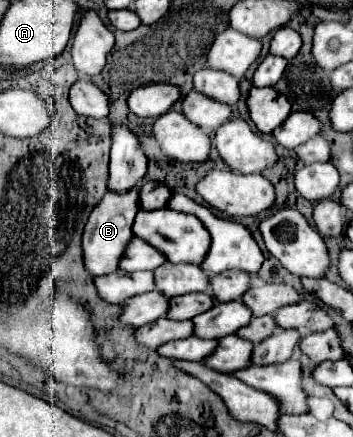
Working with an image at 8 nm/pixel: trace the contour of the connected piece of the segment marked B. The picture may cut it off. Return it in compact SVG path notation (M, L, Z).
M138 187L130 189L130 193L106 191L102 201L94 207L94 211L90 213L90 219L84 227L84 237L82 237L84 265L92 277L118 271L118 261L122 259L126 245L134 239L134 233L130 233L130 225L134 225L134 217L138 211L140 211L138 209Z

